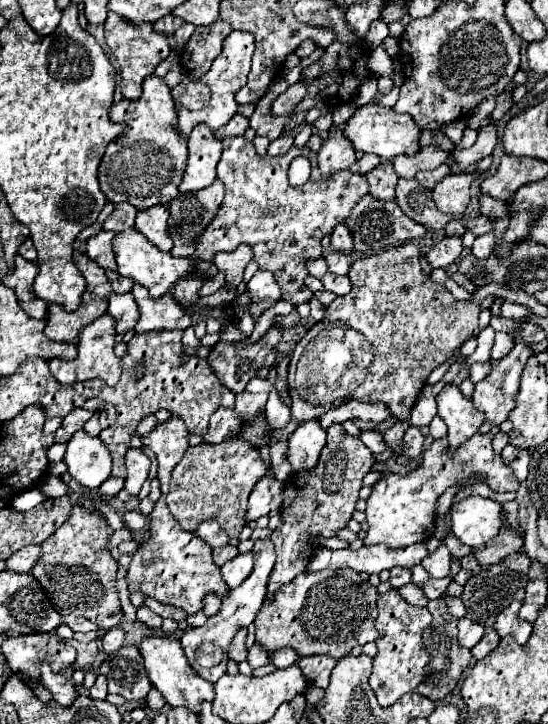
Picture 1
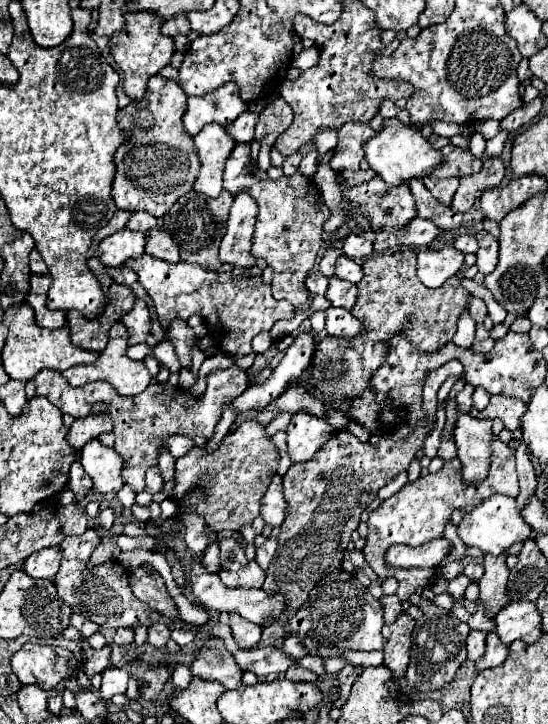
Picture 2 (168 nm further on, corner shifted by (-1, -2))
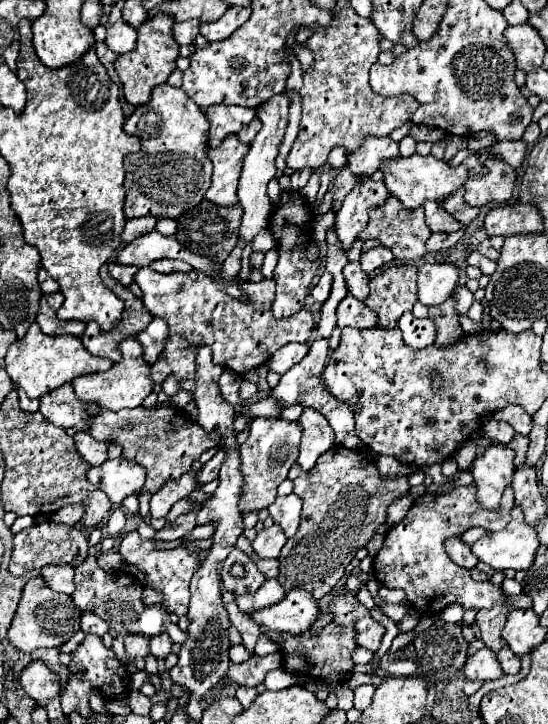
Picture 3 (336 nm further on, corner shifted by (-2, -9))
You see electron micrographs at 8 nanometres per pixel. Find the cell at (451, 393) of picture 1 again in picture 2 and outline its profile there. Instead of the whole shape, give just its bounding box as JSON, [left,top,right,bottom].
[455,414,493,484]

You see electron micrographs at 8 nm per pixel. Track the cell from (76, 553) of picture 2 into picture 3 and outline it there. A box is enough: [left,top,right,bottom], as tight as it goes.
[72,555,188,645]

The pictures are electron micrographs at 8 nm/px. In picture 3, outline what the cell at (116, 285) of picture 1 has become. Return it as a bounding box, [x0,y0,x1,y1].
[108,263,138,287]

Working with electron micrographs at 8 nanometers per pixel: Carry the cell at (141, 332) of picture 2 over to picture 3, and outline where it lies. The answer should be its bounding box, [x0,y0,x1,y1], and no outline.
[136,317,168,365]

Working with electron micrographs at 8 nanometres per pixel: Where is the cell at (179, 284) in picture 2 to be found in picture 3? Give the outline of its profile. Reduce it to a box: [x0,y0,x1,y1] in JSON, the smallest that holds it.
[134,267,314,383]

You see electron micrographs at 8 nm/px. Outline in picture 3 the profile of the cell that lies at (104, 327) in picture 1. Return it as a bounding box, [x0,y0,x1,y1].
[72,337,152,411]

